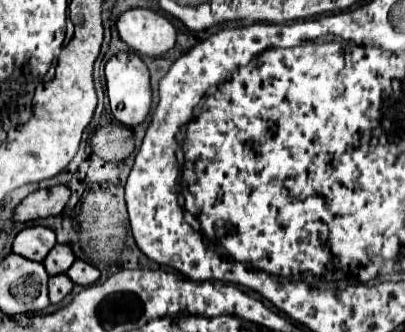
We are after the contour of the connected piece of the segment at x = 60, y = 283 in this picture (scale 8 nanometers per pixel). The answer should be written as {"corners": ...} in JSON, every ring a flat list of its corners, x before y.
{"corners":[[59,274,59,276,51,276,49,278,49,300,51,304,59,304,73,288,73,282,67,274]]}

